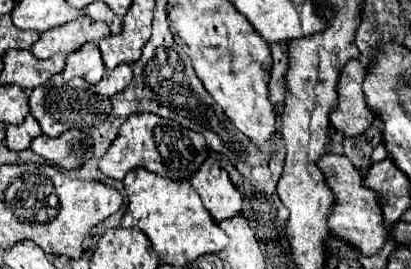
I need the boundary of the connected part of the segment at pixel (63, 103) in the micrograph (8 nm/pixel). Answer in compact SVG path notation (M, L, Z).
M61 74L53 76L47 84L39 86L39 88L35 88L31 92L31 96L29 96L29 108L31 108L31 116L43 128L43 134L47 134L51 138L57 138L59 134L63 134L69 128L77 128L81 132L91 132L93 128L101 126L109 118L109 114L111 114L111 102L109 102L109 98L99 96L95 92L95 88L91 84L87 84L83 78L65 82L61 78Z

